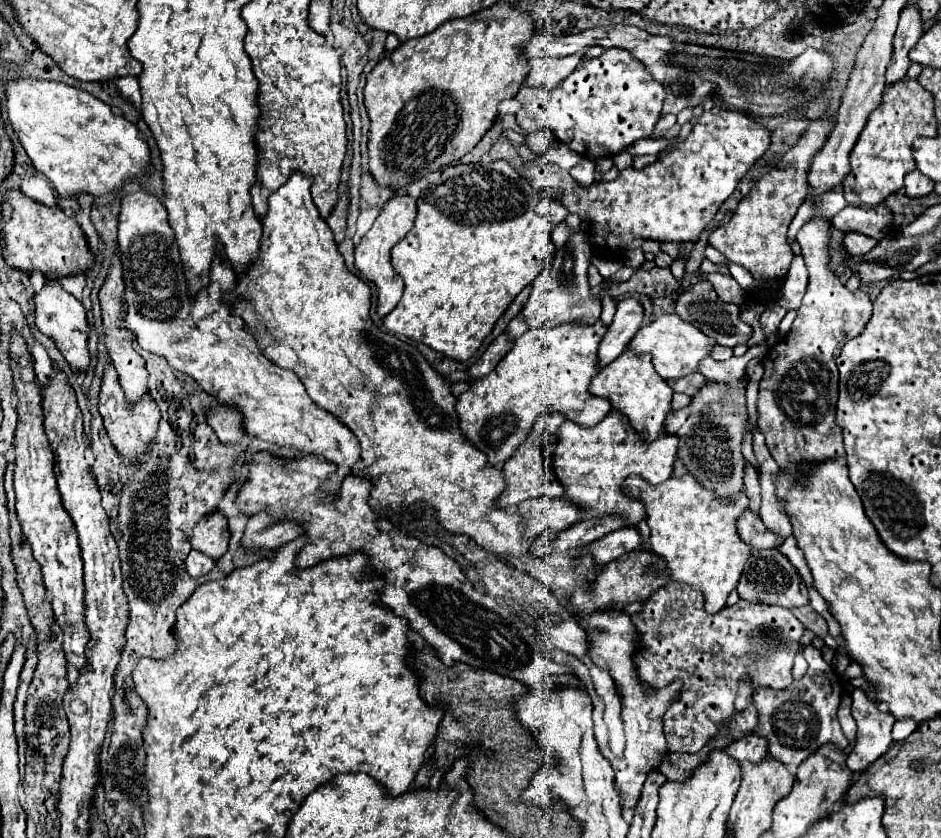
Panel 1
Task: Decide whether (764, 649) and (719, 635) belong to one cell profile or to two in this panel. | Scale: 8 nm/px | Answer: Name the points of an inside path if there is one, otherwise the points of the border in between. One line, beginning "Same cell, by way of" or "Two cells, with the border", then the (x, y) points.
Same cell, by way of (742, 647)

